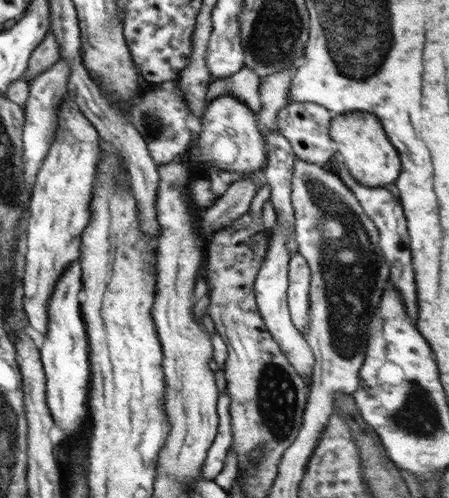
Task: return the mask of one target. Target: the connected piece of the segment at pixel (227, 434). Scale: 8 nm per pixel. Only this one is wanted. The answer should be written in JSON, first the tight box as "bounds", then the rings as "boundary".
{"bounds":[200,388,232,482],"boundary":[[[225,388],[222,396],[220,396],[220,400],[218,400],[217,410],[218,416],[220,416],[218,436],[216,436],[214,444],[212,444],[208,451],[204,462],[205,470],[200,475],[202,479],[210,482],[214,482],[214,478],[223,470],[226,453],[232,444],[230,395],[228,395],[227,388]]]}

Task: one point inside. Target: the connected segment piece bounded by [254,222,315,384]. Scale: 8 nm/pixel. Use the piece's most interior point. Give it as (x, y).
(271, 283)

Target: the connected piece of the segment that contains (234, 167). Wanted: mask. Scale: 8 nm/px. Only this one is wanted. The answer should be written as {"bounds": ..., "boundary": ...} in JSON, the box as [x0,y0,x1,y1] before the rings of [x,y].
{"bounds":[184,94,267,174],"boundary":[[[221,94],[209,104],[200,117],[200,134],[196,136],[194,144],[184,152],[187,162],[199,162],[204,166],[244,174],[263,169],[267,160],[267,141],[261,133],[253,110],[231,94]]]}

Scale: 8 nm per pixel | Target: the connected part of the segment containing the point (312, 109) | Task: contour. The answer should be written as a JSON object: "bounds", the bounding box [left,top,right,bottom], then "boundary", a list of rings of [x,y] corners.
{"bounds":[277,102,336,164],"boundary":[[[288,102],[277,112],[278,131],[288,139],[295,156],[306,162],[324,164],[336,154],[330,147],[329,128],[332,112],[313,102]]]}

